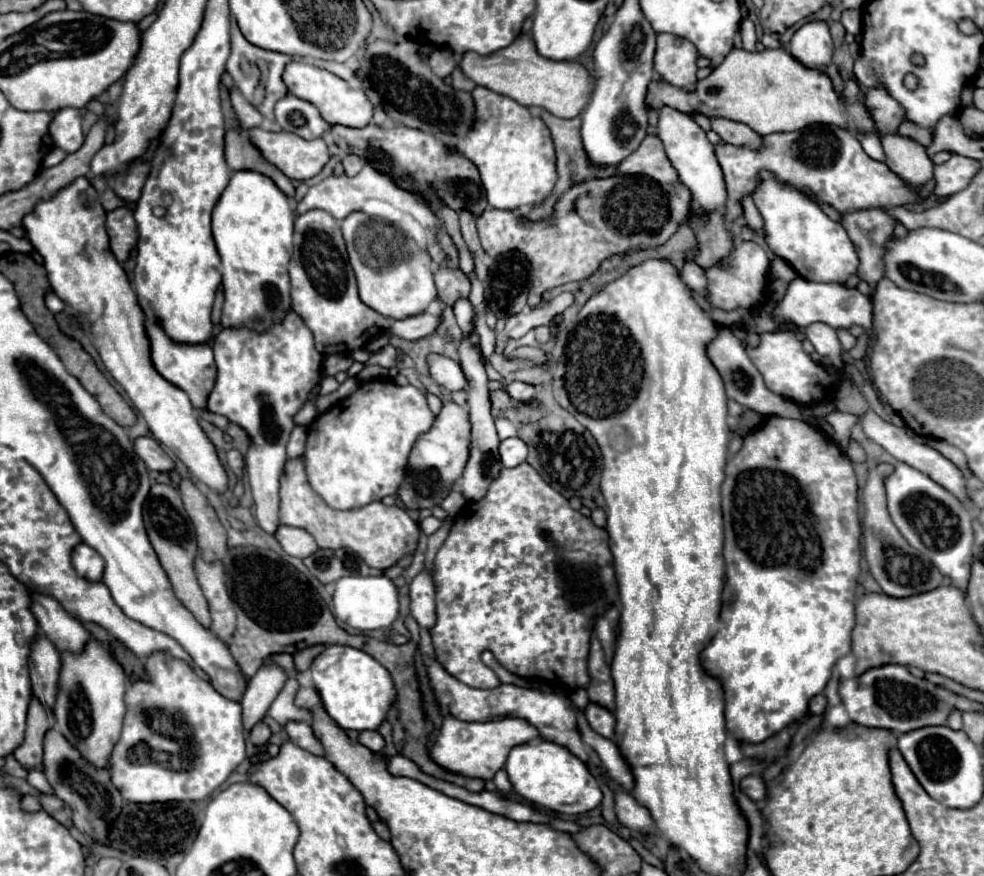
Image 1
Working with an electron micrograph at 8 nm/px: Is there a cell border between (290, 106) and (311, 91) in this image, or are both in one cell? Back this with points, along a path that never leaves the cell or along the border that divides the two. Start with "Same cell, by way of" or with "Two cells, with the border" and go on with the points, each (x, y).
Two cells, with the border (288, 93), (298, 96), (300, 99), (308, 101), (308, 103), (312, 103), (320, 112), (322, 119), (325, 119), (333, 126)

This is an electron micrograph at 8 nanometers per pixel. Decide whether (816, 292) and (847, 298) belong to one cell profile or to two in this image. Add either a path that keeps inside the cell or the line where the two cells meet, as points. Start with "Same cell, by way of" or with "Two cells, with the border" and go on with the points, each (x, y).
Same cell, by way of (832, 293)

